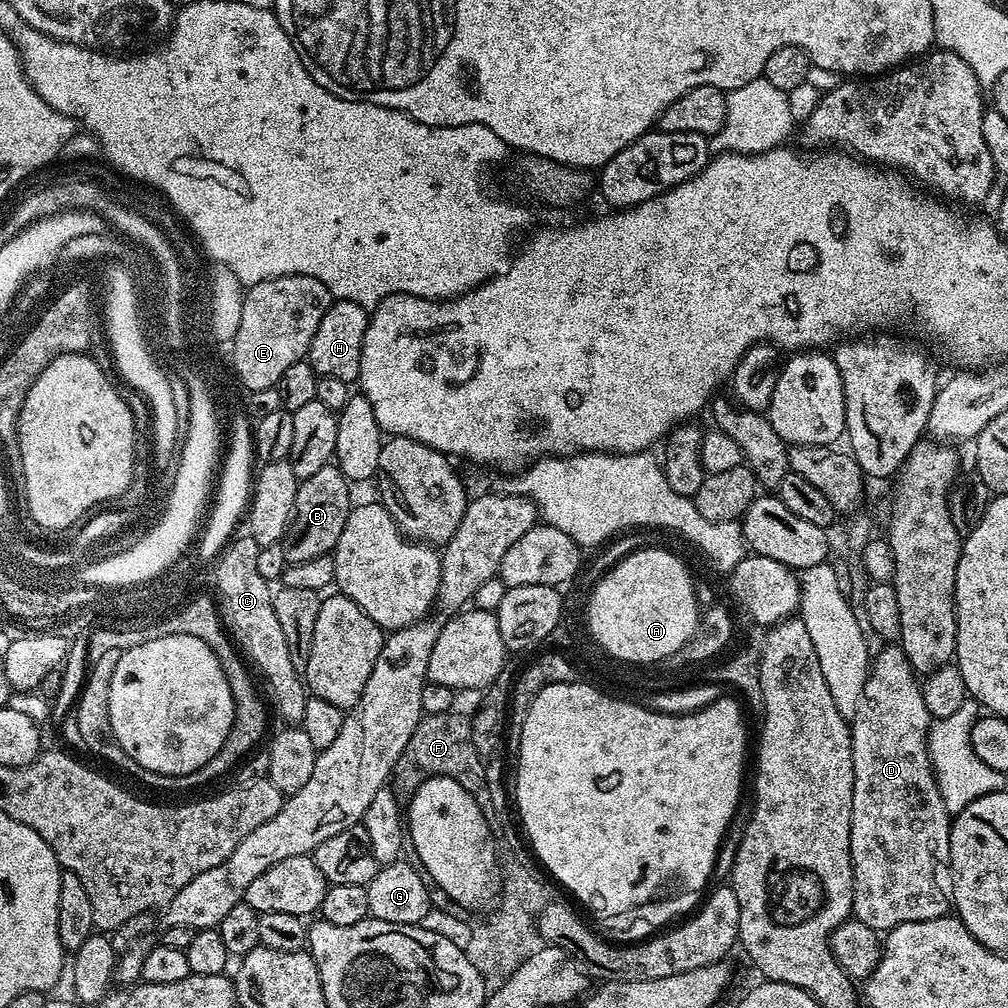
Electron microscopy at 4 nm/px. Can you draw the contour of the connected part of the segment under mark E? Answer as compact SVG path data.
M275 276L266 282L251 285L244 292L236 337L230 341L232 370L237 381L249 393L277 387L283 372L289 366L294 366L294 362L307 357L310 342L318 330L318 322L322 322L322 314L326 314L332 303L334 298L329 294L328 288L318 278L309 276Z

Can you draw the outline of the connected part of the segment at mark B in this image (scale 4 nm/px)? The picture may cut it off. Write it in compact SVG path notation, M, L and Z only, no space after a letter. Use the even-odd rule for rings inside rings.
M335 463L322 466L322 470L297 483L292 523L282 541L288 564L310 562L310 558L327 556L335 549L338 538L342 538L342 526L346 526L346 518L354 507L352 492L348 488L351 488L350 481Z

